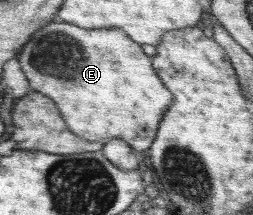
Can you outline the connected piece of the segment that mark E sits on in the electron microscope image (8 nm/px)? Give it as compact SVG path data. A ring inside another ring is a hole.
M53 22L36 30L19 52L18 60L30 88L48 96L57 105L68 130L88 140L105 144L114 138L124 140L133 150L143 152L155 140L161 116L167 112L173 94L159 80L151 58L144 54L141 45L117 28L87 30L75 24Z

